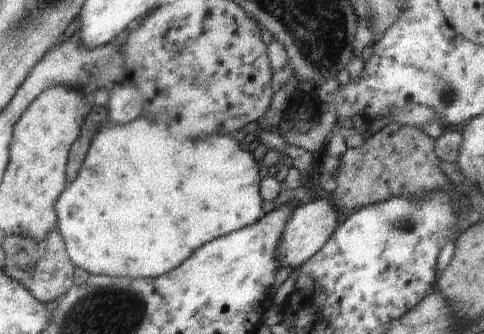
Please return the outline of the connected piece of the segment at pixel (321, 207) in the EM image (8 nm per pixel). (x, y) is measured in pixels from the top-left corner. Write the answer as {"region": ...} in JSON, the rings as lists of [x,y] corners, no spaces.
{"region":[[[325,198],[295,206],[295,211],[291,213],[291,217],[289,217],[289,221],[285,225],[279,247],[277,247],[277,257],[281,261],[281,266],[297,269],[311,259],[333,235],[335,228],[340,223],[338,217],[334,203]]]}

